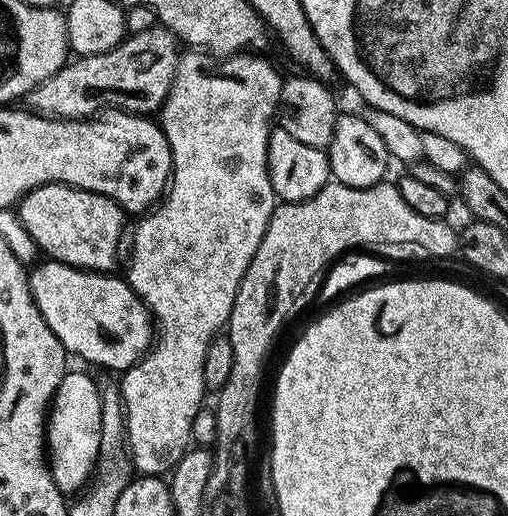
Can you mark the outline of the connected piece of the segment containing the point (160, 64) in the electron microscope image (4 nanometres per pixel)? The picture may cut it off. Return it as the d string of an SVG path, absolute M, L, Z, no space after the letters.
M162 25L138 31L124 38L112 51L81 57L76 65L64 67L25 96L26 106L36 113L69 119L95 117L108 109L119 113L155 113L151 111L157 110L170 97L171 90L172 95L176 90L181 75L179 47L181 40Z

